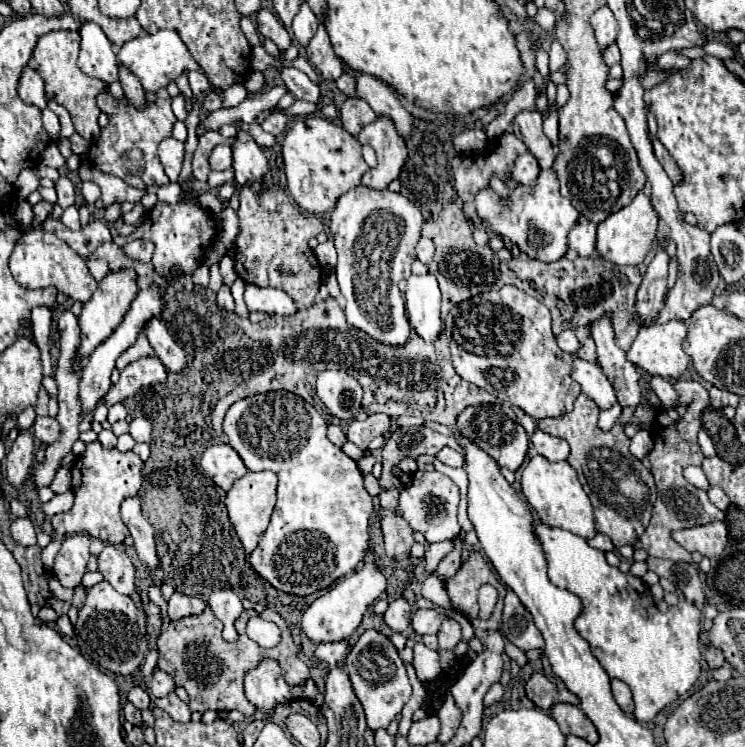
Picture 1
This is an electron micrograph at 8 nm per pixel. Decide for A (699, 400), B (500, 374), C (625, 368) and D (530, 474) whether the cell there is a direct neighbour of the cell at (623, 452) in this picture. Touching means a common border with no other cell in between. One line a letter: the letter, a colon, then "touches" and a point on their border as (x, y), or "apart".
A: touches (653, 505)
B: touches (563, 413)
C: touches (629, 405)
D: touches (586, 494)

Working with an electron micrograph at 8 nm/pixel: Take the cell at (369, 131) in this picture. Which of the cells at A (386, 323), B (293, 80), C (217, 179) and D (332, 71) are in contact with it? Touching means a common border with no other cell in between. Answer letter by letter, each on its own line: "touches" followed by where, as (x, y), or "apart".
A: touches (372, 187)
B: apart
C: apart
D: apart

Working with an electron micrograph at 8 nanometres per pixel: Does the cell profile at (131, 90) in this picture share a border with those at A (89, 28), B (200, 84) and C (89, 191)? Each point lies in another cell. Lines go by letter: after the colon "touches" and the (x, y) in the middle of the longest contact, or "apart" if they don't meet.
A: touches (117, 71)
B: apart
C: apart

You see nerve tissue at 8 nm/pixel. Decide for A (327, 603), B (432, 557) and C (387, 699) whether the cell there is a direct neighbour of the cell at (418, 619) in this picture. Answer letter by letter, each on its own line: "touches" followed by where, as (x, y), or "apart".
A: apart
B: apart
C: apart

